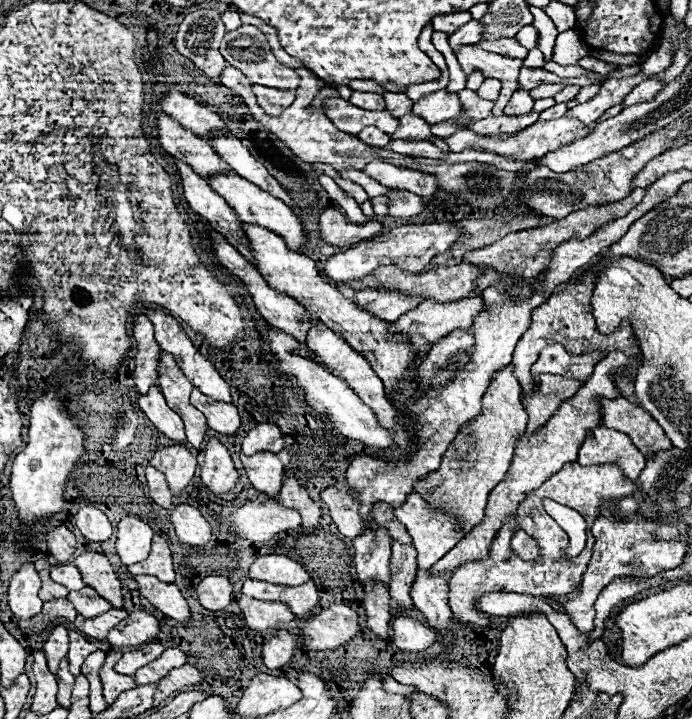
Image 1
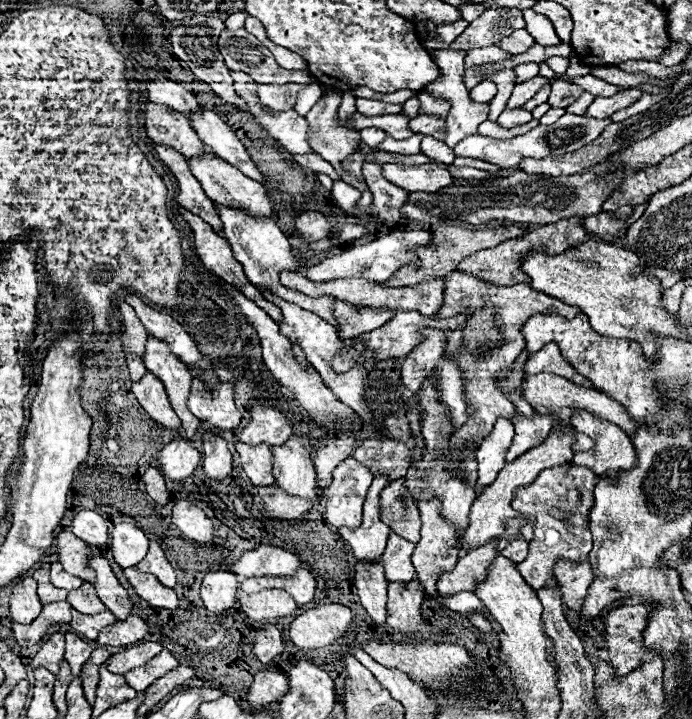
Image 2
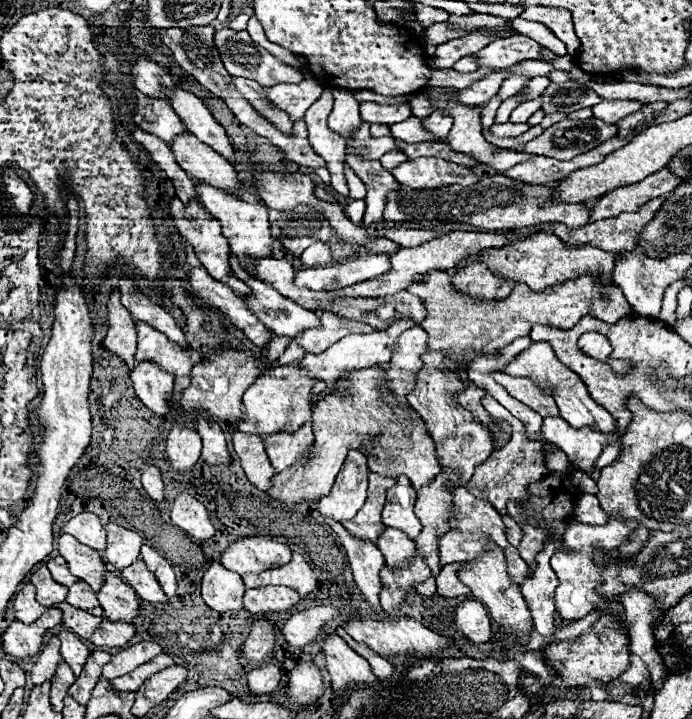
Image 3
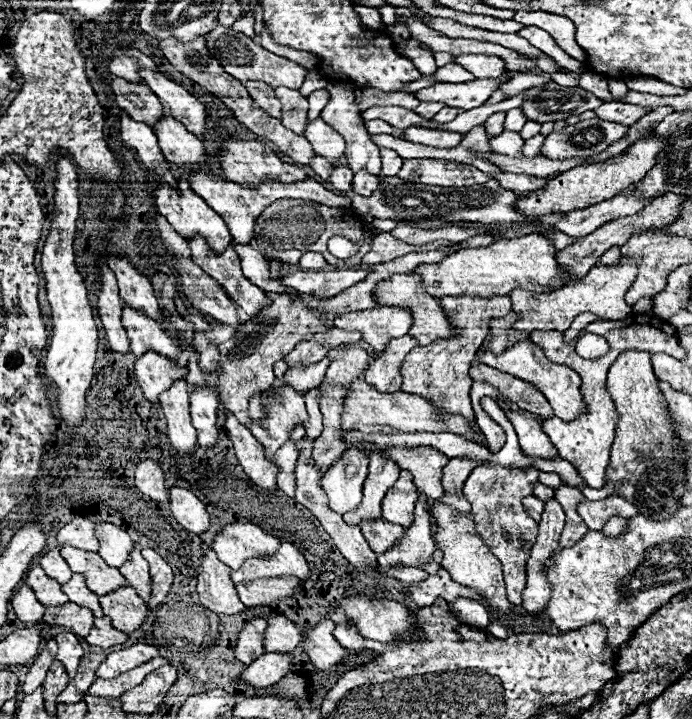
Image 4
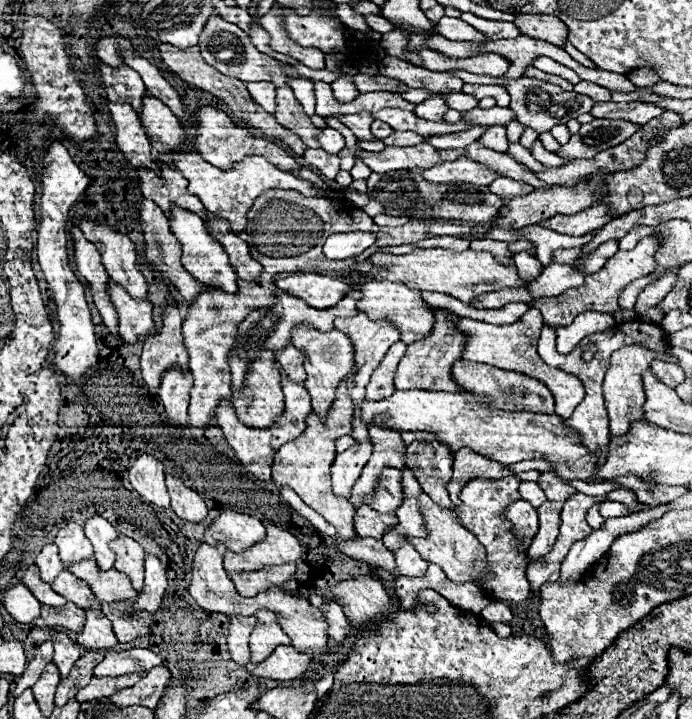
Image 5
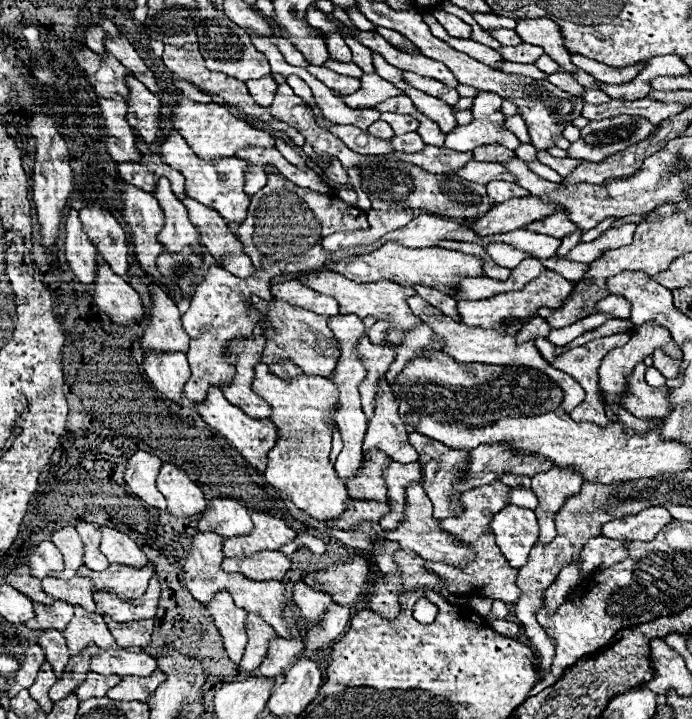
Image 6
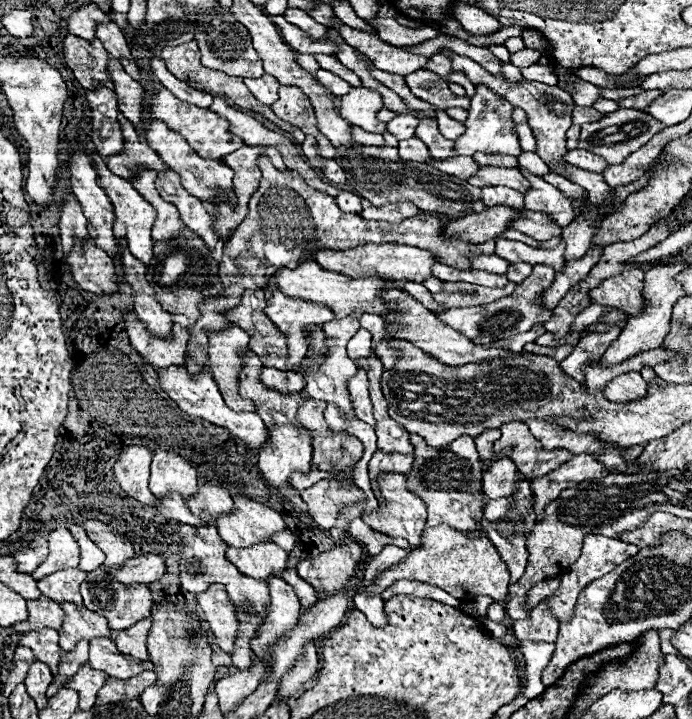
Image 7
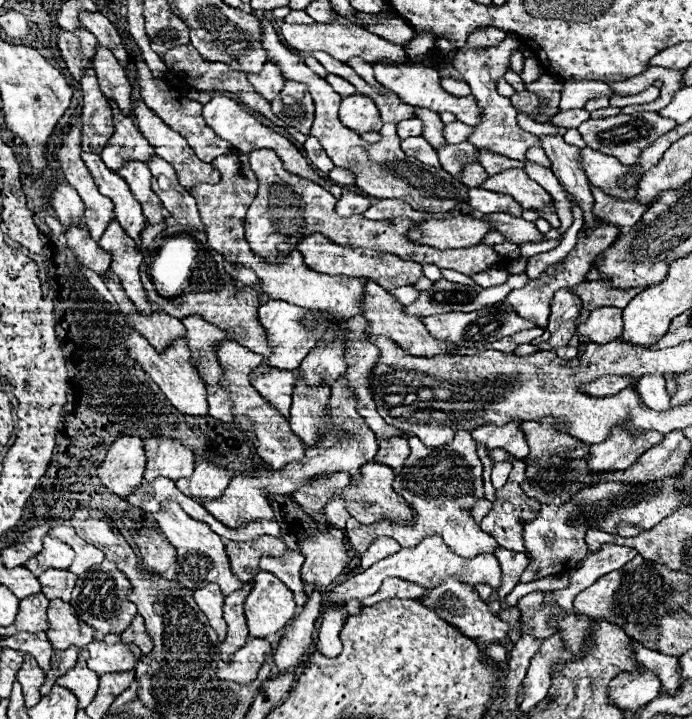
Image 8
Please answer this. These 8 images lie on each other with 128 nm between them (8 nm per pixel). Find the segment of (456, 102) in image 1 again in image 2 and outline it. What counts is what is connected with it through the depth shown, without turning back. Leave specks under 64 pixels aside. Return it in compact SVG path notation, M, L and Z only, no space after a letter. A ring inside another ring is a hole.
M420 92L418 94L420 100L420 114L428 114L428 116L438 116L438 118L446 118L450 104L438 96L432 96L430 92Z

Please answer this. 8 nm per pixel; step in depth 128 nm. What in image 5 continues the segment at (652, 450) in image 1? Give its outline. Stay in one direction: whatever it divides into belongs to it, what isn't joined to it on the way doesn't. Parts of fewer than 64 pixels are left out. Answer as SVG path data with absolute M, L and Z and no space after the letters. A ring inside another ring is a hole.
M458 360L452 366L452 378L466 392L486 396L486 400L492 402L496 408L506 408L506 410L514 410L514 412L554 412L552 392L530 376L492 368L490 364L468 364L466 360Z

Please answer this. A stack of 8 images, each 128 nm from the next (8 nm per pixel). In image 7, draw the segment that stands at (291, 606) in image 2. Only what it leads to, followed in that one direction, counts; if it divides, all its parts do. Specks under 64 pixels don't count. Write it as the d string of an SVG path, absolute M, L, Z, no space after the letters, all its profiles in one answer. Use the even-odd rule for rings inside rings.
M274 542L254 544L250 548L228 548L226 558L246 576L256 580L268 580L286 570L288 554Z

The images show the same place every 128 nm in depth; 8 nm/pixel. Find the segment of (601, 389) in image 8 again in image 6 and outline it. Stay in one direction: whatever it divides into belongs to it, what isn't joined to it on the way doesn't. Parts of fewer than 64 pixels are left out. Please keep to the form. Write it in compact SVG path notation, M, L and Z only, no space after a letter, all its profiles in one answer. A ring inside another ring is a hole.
M642 362L636 364L636 368L628 380L630 394L628 394L628 398L622 400L624 402L622 406L640 418L648 418L648 420L666 418L672 412L668 390L648 386L644 380L644 372L646 372L646 366Z

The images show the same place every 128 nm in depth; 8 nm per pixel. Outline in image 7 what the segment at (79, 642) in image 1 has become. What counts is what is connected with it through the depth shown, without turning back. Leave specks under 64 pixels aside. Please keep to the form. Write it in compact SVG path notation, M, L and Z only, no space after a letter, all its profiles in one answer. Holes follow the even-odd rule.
M42 628L36 632L28 632L20 640L22 646L32 648L34 656L38 660L44 660L44 664L50 666L52 674L56 674L56 668L60 664L60 646L58 646L58 632L52 628Z

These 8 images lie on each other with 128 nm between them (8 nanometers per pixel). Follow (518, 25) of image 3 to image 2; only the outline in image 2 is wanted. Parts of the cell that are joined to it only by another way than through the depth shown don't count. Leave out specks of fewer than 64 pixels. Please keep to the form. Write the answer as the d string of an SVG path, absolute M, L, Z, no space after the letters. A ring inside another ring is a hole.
M528 8L528 10L524 10L524 18L526 18L526 30L532 32L536 44L540 44L540 46L558 46L560 44L560 38L556 36L552 22L544 14L538 14L532 8Z

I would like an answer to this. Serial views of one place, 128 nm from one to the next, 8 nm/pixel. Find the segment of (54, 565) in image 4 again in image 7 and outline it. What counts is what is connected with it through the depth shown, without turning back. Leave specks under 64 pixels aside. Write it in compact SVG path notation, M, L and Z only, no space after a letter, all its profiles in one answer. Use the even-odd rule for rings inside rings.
M36 536L32 542L30 542L30 548L26 548L24 552L16 552L14 554L14 560L18 562L18 570L20 572L26 572L26 574L32 574L48 556L48 542L42 538L42 536Z

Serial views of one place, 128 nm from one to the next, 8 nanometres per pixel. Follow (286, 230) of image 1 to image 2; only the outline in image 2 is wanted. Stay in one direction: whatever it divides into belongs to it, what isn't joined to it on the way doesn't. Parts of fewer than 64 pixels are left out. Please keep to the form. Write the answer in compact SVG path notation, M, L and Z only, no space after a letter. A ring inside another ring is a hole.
M204 152L202 156L198 158L192 158L188 160L190 164L190 170L192 174L200 180L204 192L216 202L216 204L222 204L222 206L228 206L228 208L236 208L236 210L244 210L248 212L248 216L260 220L260 218L270 218L270 220L276 220L274 216L274 204L272 200L268 198L268 192L264 190L264 186L248 176L244 176L238 168L230 166L228 162L220 160L216 154L212 152Z

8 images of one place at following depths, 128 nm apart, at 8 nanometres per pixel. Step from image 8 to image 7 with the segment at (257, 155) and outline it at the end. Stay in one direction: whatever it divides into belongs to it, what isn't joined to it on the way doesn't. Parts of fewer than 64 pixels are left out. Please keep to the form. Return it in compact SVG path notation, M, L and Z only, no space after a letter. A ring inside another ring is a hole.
M262 156L260 160L258 160L258 166L260 166L260 170L262 170L262 180L260 180L260 188L256 190L256 194L250 198L250 204L248 204L248 216L242 220L242 224L234 230L234 234L230 236L230 240L224 244L224 252L222 252L222 262L220 262L220 280L222 280L222 284L224 284L224 294L222 296L216 296L216 298L208 298L208 300L202 300L202 304L198 306L200 308L200 318L194 322L194 324L190 324L188 326L188 334L190 334L190 340L188 340L188 348L186 348L186 368L188 368L188 372L190 372L190 376L196 376L198 372L202 372L202 370L206 370L208 372L208 358L206 358L206 346L208 346L208 334L210 332L220 332L220 330L226 330L228 326L232 326L232 324L228 324L228 320L224 318L224 310L230 310L230 308L234 308L234 306L238 306L240 304L240 298L242 298L242 294L244 294L244 290L262 290L266 284L268 284L268 278L270 276L274 276L280 268L294 268L296 264L298 264L298 260L308 260L308 258L314 258L314 254L318 252L318 248L332 248L332 250L348 250L348 248L356 248L356 246L362 246L362 244L384 244L384 242L396 242L396 244L412 244L412 246L416 246L416 248L424 248L424 250L430 250L430 252L434 252L434 256L438 256L440 258L440 262L442 264L448 264L448 266L454 266L454 268L458 268L458 270L470 270L470 262L468 262L468 258L466 258L466 252L474 252L474 254L492 254L494 252L494 240L488 240L488 242L484 242L484 244L468 244L468 242L462 242L462 240L454 240L454 238L446 238L444 234L442 234L442 230L444 230L444 222L440 220L440 218L434 218L434 216L428 216L428 214L418 214L418 216L414 216L414 218L406 218L404 222L400 222L400 224L386 224L386 222L370 222L370 220L364 220L360 214L350 214L350 212L342 212L340 208L338 208L338 204L336 204L336 200L332 198L332 196L328 196L328 194L324 194L324 192L318 192L318 190L314 190L314 188L310 188L296 172L280 172L280 170L276 170L274 166L272 166L272 162L270 162L270 158L268 156Z

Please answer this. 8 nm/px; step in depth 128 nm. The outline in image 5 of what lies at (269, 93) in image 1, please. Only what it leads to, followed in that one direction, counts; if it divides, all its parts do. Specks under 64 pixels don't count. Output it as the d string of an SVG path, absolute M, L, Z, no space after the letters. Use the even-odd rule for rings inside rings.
M284 86L284 88L276 88L276 120L292 130L296 136L302 138L302 142L308 146L308 148L320 148L320 144L316 142L316 134L318 134L318 128L310 122L310 116L302 110L302 104L294 98L294 92L290 86Z

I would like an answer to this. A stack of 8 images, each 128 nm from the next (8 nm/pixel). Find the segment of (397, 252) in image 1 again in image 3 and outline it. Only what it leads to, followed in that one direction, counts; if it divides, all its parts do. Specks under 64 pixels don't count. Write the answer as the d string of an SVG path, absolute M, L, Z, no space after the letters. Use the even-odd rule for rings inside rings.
M364 254L324 268L316 266L298 270L294 282L298 286L306 286L312 290L326 290L326 288L338 290L382 276L384 272L388 272L388 268L390 268L390 254Z

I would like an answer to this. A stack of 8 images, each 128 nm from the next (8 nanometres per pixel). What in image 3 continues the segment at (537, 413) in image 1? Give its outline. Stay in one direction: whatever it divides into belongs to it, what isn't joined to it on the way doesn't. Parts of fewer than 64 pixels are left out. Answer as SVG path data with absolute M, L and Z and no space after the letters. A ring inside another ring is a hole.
M484 396L482 404L490 412L492 418L506 420L506 422L512 424L512 438L510 438L510 442L506 446L502 446L500 450L492 452L490 458L476 468L472 480L468 482L468 488L478 498L488 500L500 514L506 514L506 504L508 504L510 498L524 500L528 484L532 484L532 482L540 480L540 476L548 474L548 468L546 468L546 464L542 464L542 458L540 458L542 440L530 440L526 436L524 424L518 418L512 418L512 414L508 410L504 410L504 406L500 406L492 396Z

